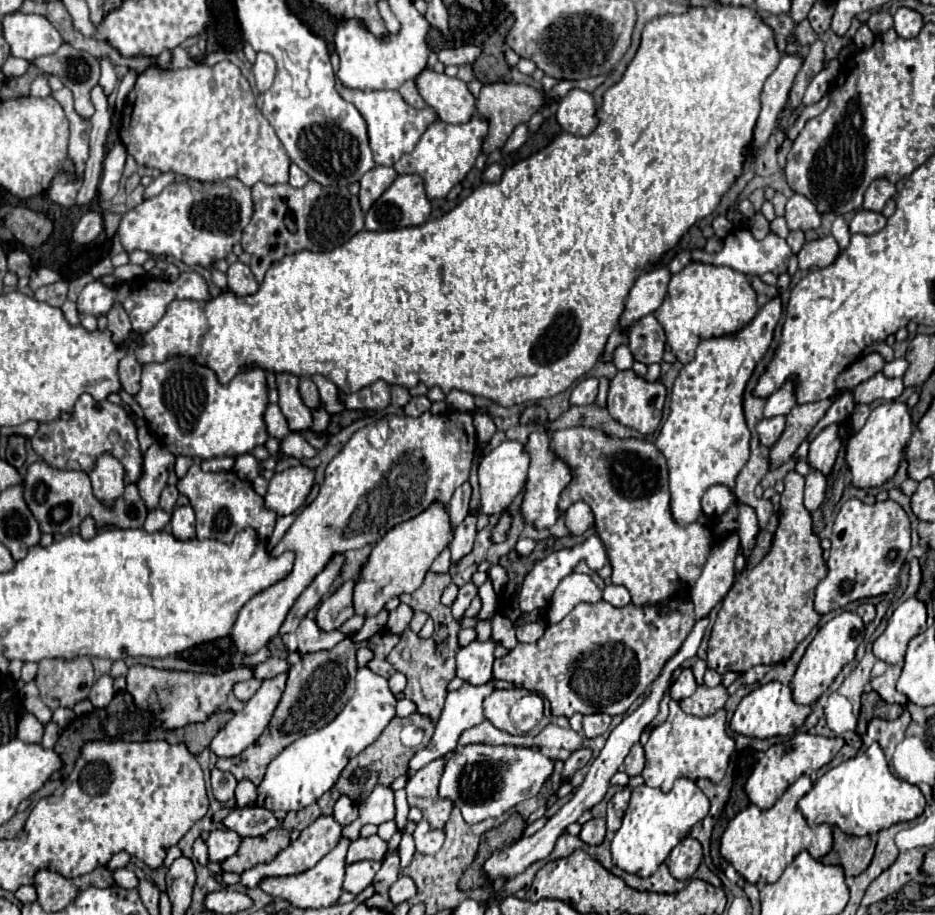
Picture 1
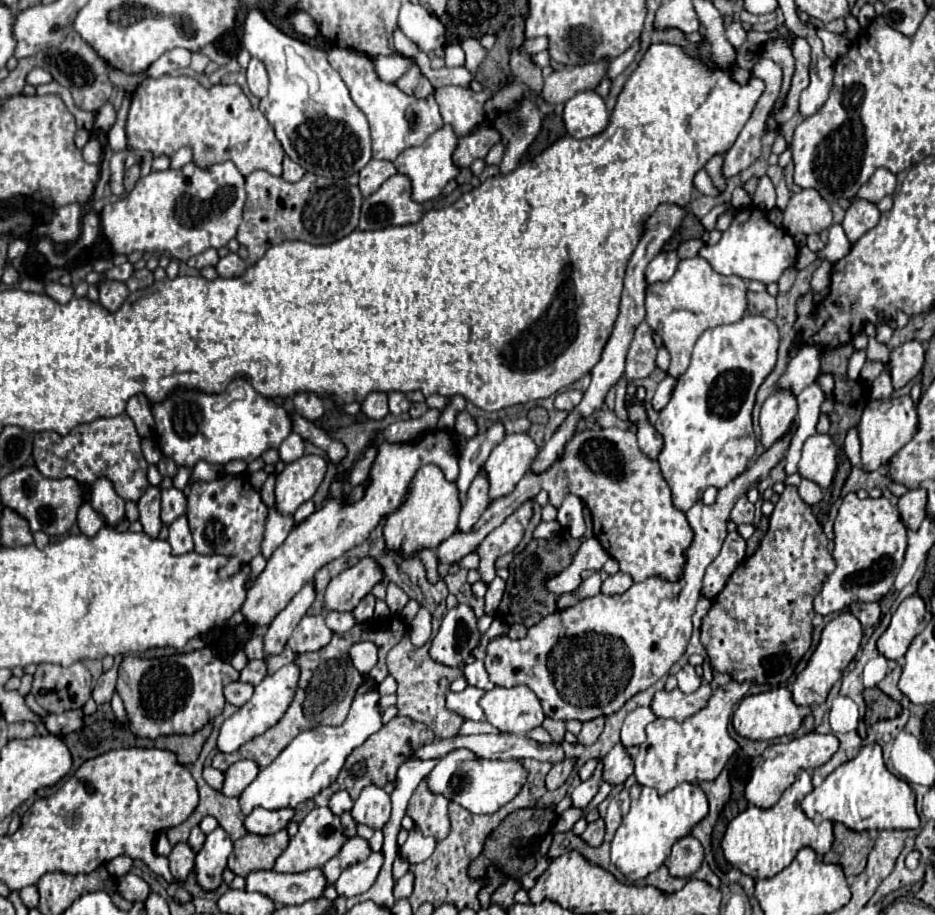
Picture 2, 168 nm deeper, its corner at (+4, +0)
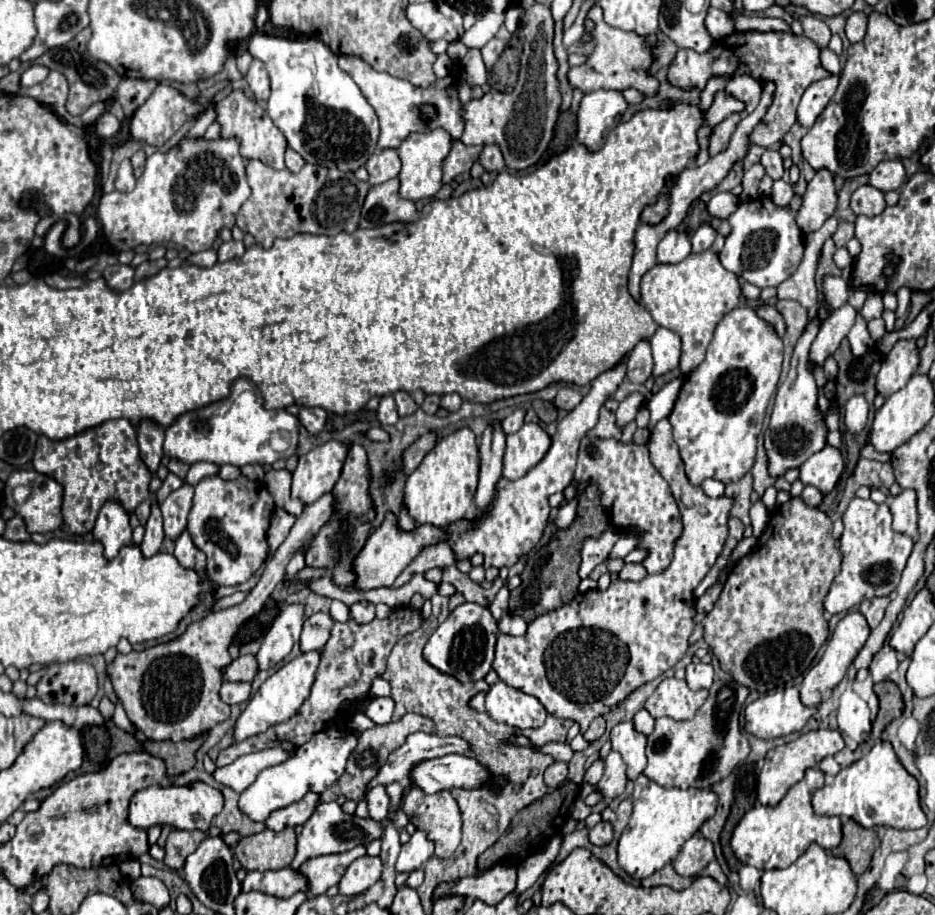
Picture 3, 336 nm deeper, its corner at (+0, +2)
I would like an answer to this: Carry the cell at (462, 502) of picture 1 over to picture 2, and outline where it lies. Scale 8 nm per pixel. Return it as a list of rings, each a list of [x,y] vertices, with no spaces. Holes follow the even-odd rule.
[[[496,422],[486,432],[476,434],[474,438],[468,440],[468,444],[466,444],[466,448],[460,456],[460,474],[458,474],[458,480],[456,480],[462,502],[464,502],[464,494],[466,494],[468,486],[474,480],[474,476],[478,474],[480,466],[486,462],[492,448],[498,446],[504,438],[506,438],[506,428],[504,428],[504,424]]]

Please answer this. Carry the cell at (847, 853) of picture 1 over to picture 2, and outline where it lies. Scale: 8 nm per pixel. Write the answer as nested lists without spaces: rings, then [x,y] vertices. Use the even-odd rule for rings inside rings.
[[[836,824],[834,834],[836,834],[836,838],[832,844],[832,852],[838,854],[838,864],[844,868],[844,872],[848,876],[860,874],[866,868],[866,858],[872,850],[872,842],[868,838],[868,832],[862,840],[862,838],[858,838],[858,832],[844,828],[844,824]]]

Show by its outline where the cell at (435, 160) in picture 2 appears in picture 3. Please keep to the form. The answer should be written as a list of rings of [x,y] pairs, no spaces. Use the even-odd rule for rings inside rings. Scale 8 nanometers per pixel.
[[[438,128],[428,134],[410,134],[402,146],[398,148],[398,156],[402,160],[402,170],[400,170],[400,196],[408,200],[422,200],[422,198],[432,198],[436,192],[442,188],[442,164],[444,158],[448,156],[452,148],[452,136]]]

